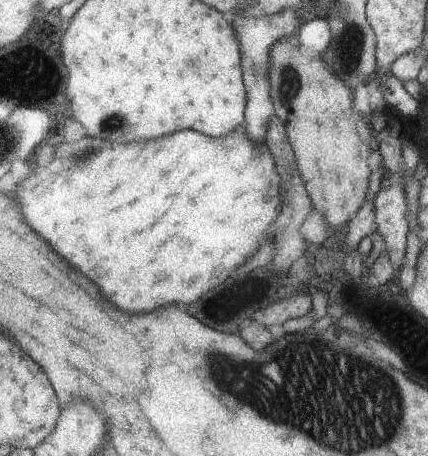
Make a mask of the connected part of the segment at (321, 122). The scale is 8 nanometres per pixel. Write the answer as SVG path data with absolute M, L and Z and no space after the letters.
M285 39L272 48L272 98L277 112L289 126L290 141L292 146L295 146L298 164L316 205L316 212L329 220L333 228L343 227L361 213L367 202L367 194L372 186L369 164L371 146L363 140L359 132L359 120L355 118L353 108L353 90L334 74L323 55L320 55L318 60L309 58L299 47L296 39Z

